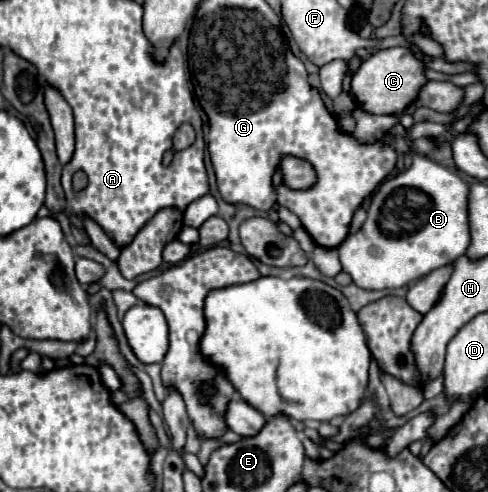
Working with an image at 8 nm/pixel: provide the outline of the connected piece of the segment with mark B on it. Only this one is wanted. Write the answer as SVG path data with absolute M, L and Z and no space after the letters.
M414 155L410 169L386 179L376 189L366 223L338 247L342 271L362 289L398 289L456 261L470 243L468 187L444 165Z

